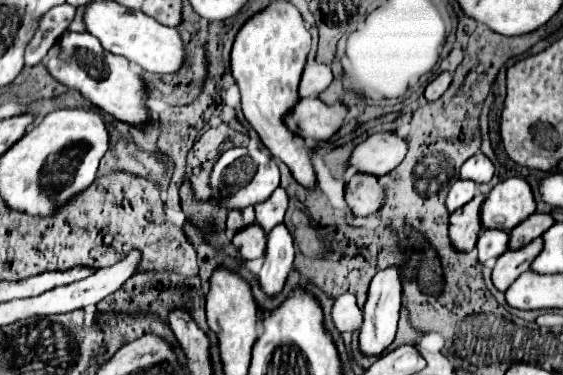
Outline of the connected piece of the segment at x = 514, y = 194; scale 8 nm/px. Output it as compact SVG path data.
M508 178L498 182L480 210L482 228L512 230L530 214L534 214L536 202L532 190L522 178Z

